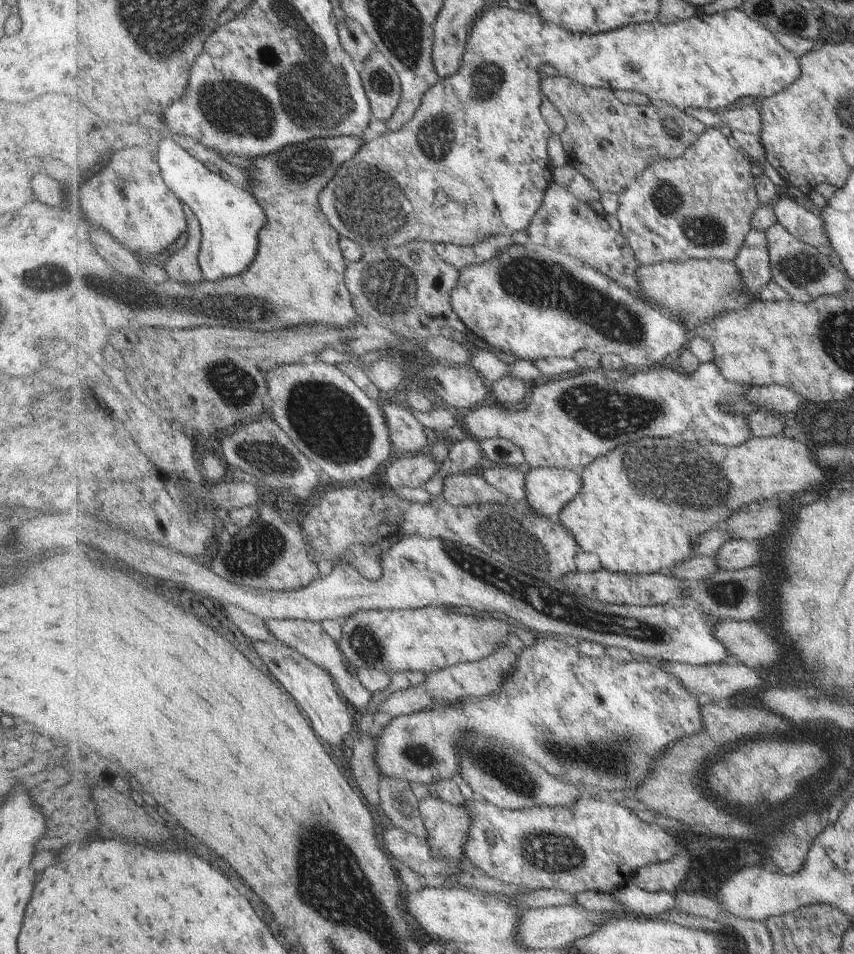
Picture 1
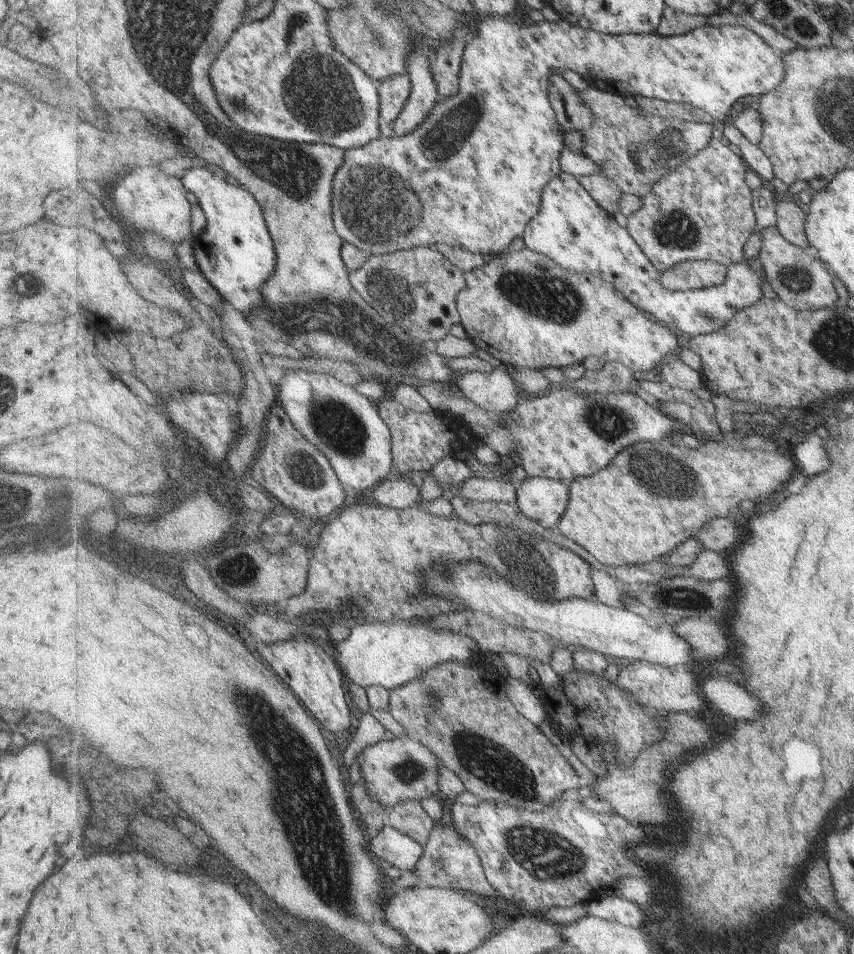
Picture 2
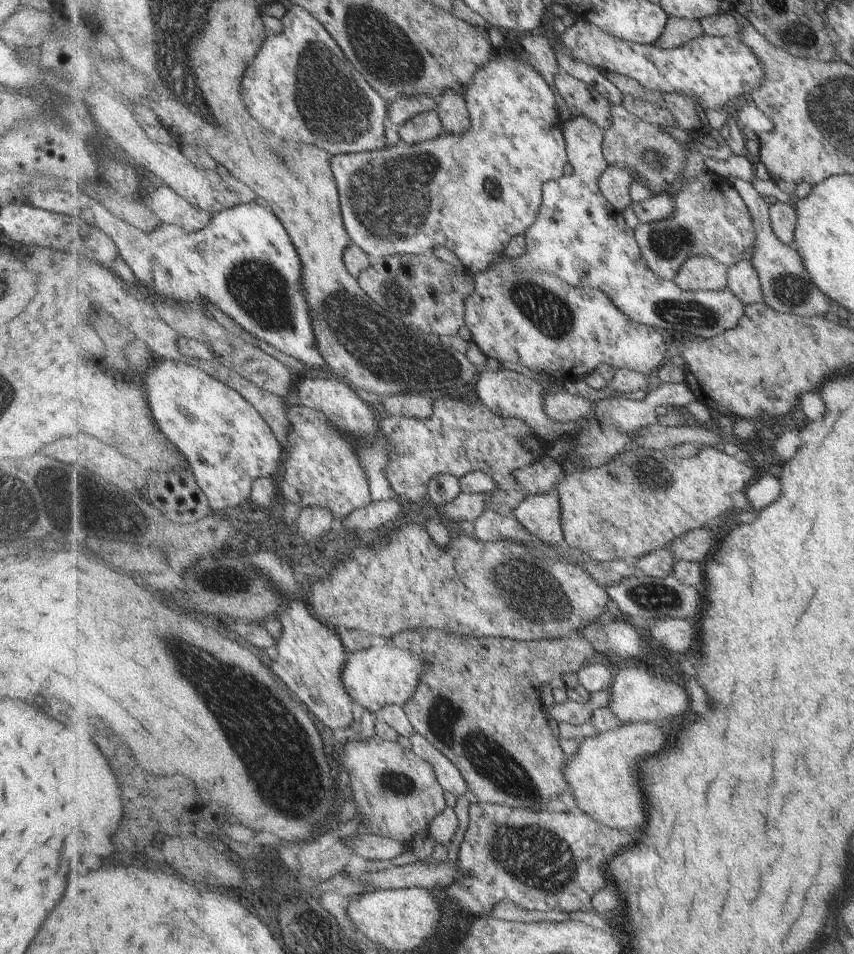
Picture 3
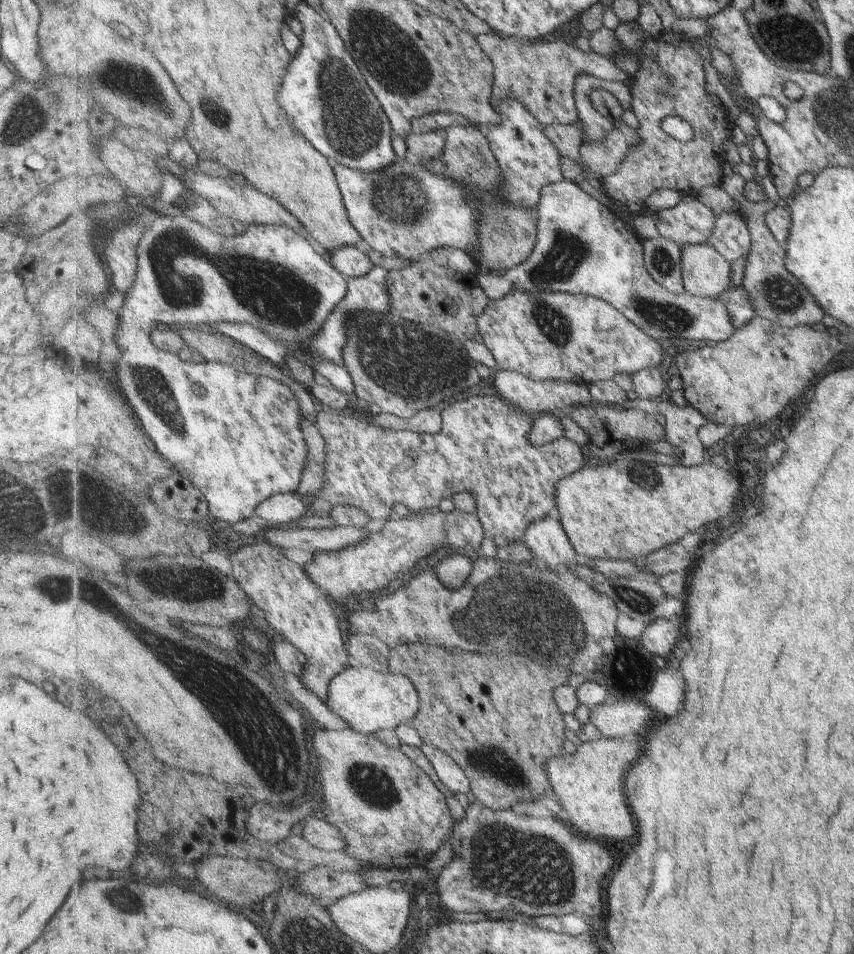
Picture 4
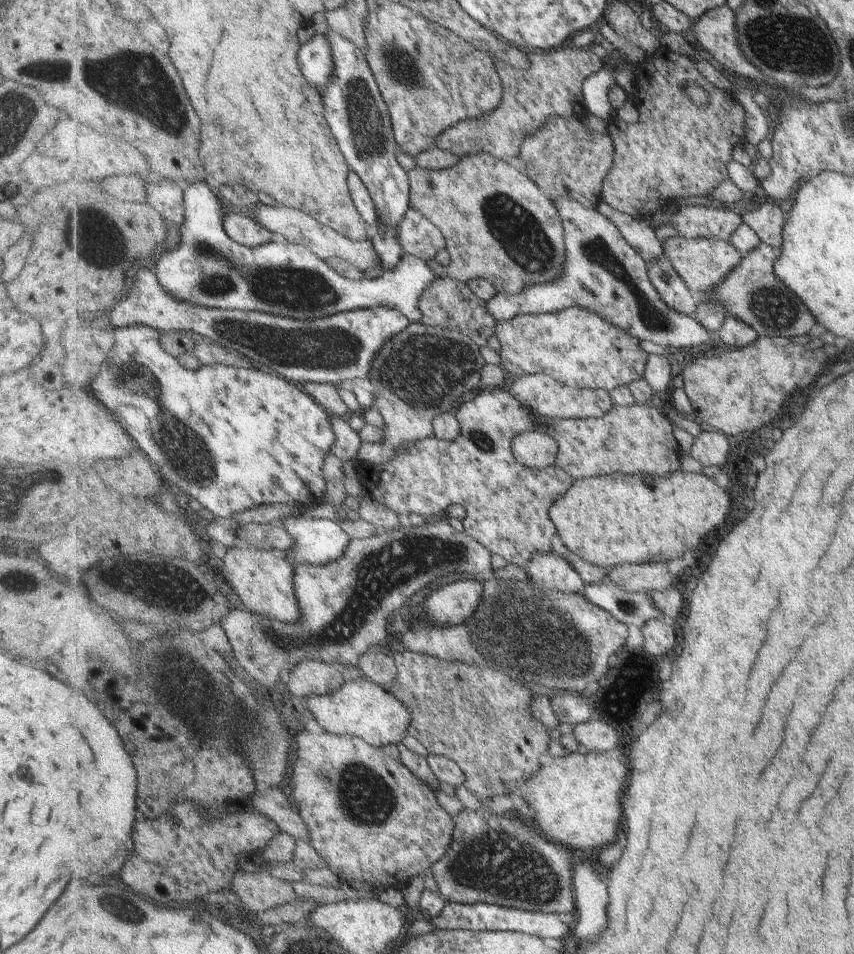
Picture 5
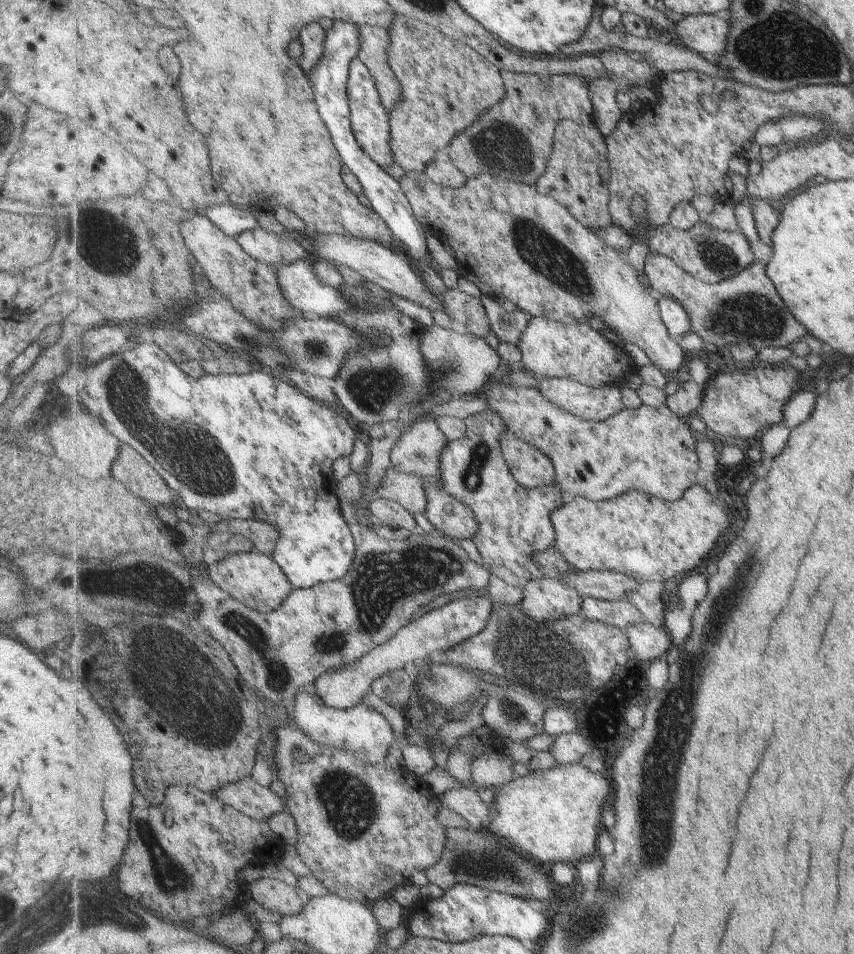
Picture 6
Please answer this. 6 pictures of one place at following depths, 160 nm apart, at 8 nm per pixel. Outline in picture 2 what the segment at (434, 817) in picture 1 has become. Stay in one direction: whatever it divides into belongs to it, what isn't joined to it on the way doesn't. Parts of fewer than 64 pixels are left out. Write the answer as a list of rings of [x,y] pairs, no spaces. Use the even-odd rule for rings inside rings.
[[[435,828],[432,832],[433,838],[424,848],[424,855],[413,873],[419,878],[419,885],[425,887],[435,887],[440,889],[457,889],[474,892],[481,900],[485,898],[496,902],[498,893],[493,890],[493,885],[487,878],[484,866],[480,861],[475,847],[459,836],[459,833],[449,831],[444,828]]]

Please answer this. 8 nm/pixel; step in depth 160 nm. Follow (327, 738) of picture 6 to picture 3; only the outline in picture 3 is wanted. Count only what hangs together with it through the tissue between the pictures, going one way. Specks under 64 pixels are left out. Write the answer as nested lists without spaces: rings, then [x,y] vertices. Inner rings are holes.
[[[379,639],[375,646],[362,651],[355,651],[348,656],[346,669],[342,672],[342,681],[351,695],[364,709],[380,717],[382,710],[388,705],[406,705],[416,693],[421,680],[421,672],[425,670],[422,656],[408,649],[394,647],[389,640]]]

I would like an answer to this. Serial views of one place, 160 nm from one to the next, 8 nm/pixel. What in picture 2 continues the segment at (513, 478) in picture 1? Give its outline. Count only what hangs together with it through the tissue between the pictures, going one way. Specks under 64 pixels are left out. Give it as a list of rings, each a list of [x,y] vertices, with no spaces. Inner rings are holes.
[[[471,477],[460,486],[459,494],[469,501],[477,498],[484,503],[497,501],[508,502],[509,505],[511,503],[518,504],[518,487],[499,479],[489,481]]]

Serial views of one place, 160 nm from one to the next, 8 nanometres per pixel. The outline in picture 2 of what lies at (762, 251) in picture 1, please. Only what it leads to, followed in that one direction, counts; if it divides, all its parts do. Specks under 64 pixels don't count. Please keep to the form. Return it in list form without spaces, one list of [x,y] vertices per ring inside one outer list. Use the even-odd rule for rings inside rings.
[[[561,173],[547,184],[542,194],[542,209],[527,225],[526,233],[522,236],[527,248],[539,254],[552,258],[563,268],[577,274],[591,273],[610,282],[619,292],[622,292],[638,309],[676,329],[686,338],[697,337],[721,330],[736,314],[755,304],[761,297],[760,280],[765,279],[762,266],[757,259],[741,261],[729,268],[726,281],[716,287],[707,287],[691,291],[674,291],[668,289],[662,281],[662,274],[655,267],[646,252],[639,246],[628,228],[621,226],[608,210],[605,210],[594,196],[583,186],[581,176]]]

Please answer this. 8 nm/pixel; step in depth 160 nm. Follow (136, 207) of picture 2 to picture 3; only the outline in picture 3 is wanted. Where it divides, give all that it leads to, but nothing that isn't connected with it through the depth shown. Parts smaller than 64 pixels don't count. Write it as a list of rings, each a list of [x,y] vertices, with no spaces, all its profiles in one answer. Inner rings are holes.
[[[163,182],[144,195],[144,202],[163,223],[179,225],[191,232],[206,229],[215,216],[215,213],[196,207]]]

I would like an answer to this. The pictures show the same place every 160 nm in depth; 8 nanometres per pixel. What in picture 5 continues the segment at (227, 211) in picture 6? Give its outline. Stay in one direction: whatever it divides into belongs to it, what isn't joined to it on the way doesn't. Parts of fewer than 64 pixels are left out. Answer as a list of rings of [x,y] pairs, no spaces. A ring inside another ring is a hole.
[[[206,181],[184,186],[184,200],[185,222],[180,227],[179,244],[173,249],[165,249],[151,261],[157,280],[163,283],[167,292],[171,292],[183,302],[223,310],[267,312],[267,314],[295,318],[295,320],[325,318],[339,312],[348,312],[357,308],[377,308],[377,306],[401,310],[401,314],[405,314],[410,323],[419,323],[425,318],[419,308],[419,302],[423,292],[437,280],[437,274],[431,270],[427,262],[413,254],[404,254],[399,266],[392,273],[386,272],[371,280],[349,279],[338,274],[327,264],[327,261],[303,244],[295,244],[282,237],[276,237],[263,246],[248,248],[232,240],[223,228],[225,201],[213,193]]]

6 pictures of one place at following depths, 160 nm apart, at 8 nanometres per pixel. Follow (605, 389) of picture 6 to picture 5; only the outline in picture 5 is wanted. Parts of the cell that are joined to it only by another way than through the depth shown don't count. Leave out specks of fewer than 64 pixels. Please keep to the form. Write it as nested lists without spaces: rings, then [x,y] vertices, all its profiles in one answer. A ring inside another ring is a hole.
[[[547,374],[519,376],[510,385],[509,392],[536,416],[548,419],[601,418],[614,406],[613,398],[605,389],[578,389],[567,387]]]

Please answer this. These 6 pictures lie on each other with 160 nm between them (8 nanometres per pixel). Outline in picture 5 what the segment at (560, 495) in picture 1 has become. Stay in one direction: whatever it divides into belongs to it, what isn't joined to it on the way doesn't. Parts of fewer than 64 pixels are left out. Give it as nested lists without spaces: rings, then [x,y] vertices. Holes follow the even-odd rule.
[[[560,544],[549,554],[535,554],[525,568],[528,577],[541,590],[561,591],[565,594],[582,593],[586,584],[581,580],[582,572],[577,572],[572,563],[571,553]]]

